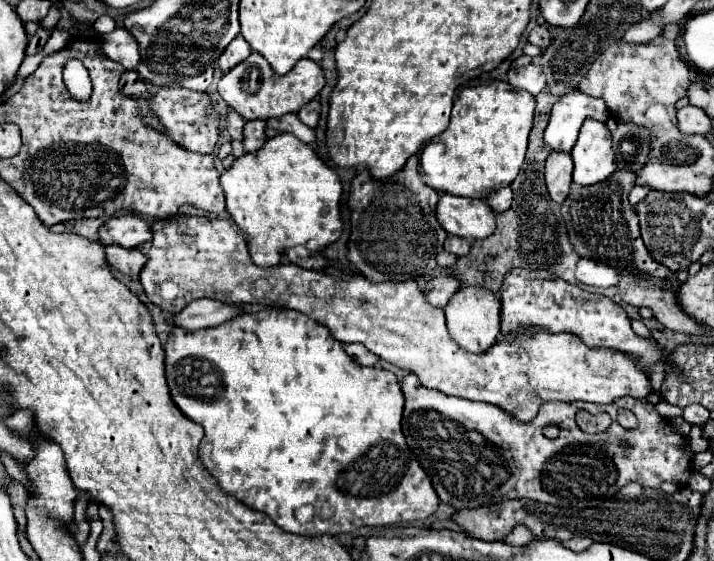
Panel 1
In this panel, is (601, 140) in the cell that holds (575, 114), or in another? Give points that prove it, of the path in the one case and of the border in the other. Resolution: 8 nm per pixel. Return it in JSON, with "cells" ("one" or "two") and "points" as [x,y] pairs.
{"cells":"two","points":[[570,153],[573,150],[575,143],[577,142],[579,131],[581,130],[581,127],[583,126],[583,123],[585,122],[586,118],[606,122]]}

